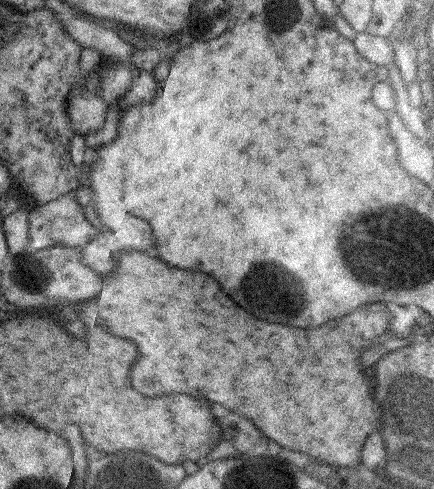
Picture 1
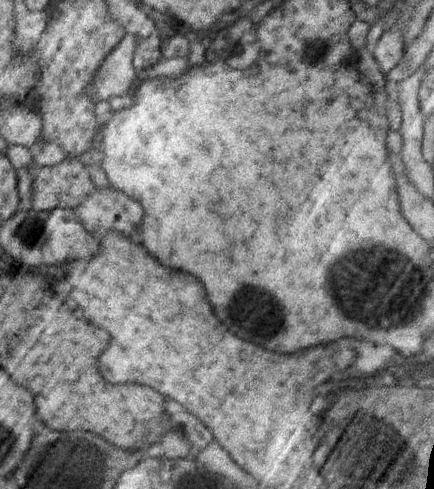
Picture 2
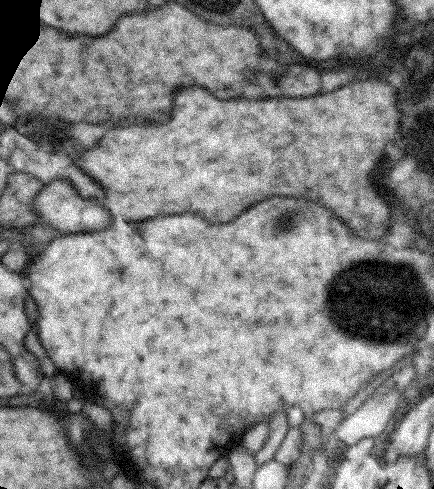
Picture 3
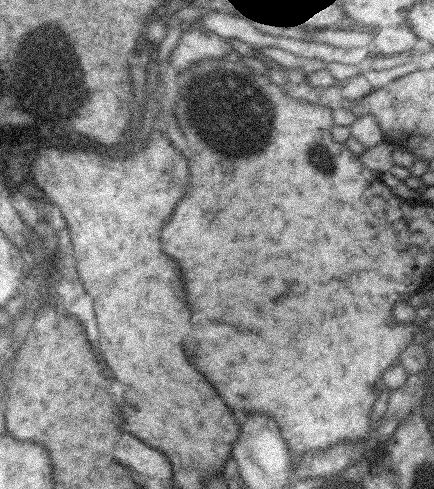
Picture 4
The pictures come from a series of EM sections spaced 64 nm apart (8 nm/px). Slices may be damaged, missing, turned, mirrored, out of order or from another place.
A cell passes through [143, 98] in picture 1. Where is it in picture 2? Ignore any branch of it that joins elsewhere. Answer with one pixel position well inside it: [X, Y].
[175, 67]

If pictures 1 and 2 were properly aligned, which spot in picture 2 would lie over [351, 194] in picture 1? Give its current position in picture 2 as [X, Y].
[354, 236]

